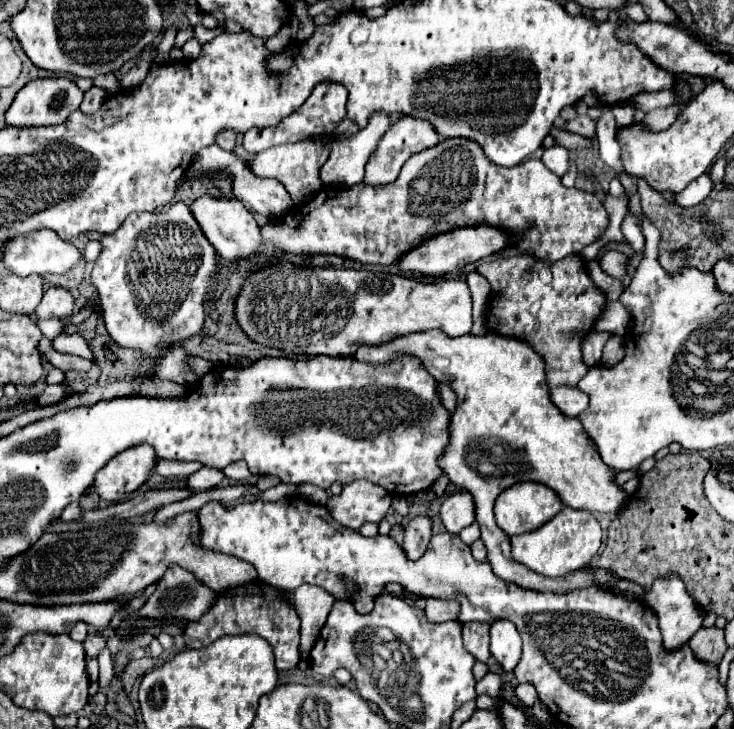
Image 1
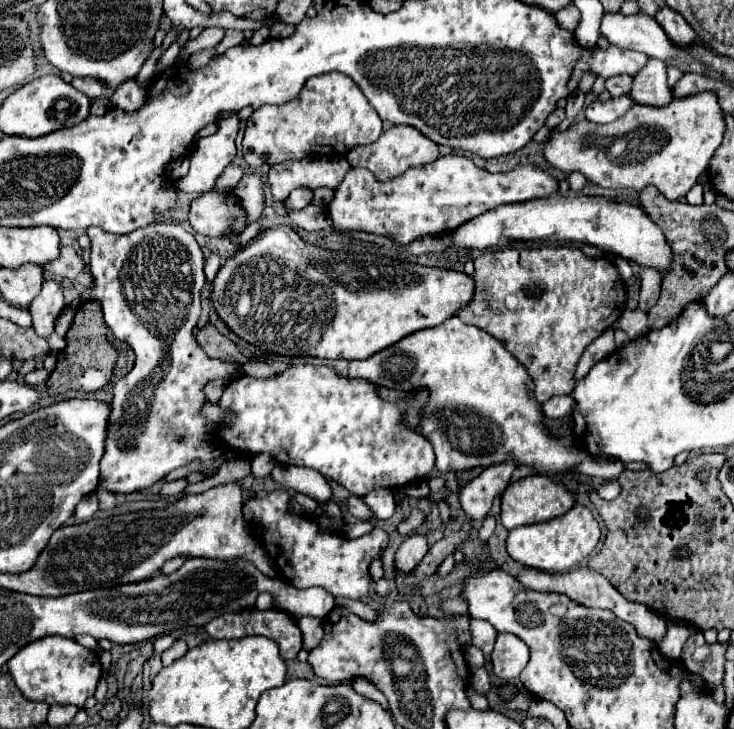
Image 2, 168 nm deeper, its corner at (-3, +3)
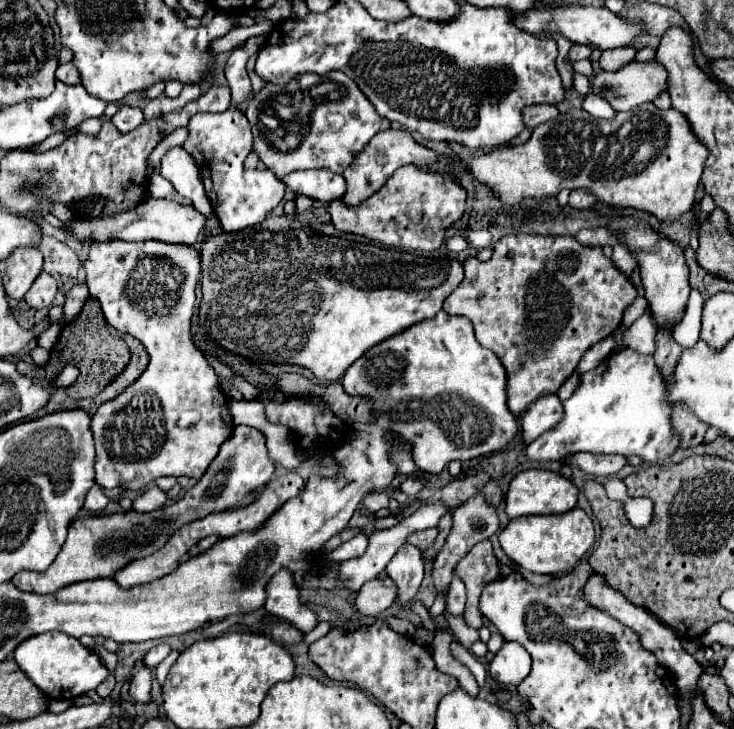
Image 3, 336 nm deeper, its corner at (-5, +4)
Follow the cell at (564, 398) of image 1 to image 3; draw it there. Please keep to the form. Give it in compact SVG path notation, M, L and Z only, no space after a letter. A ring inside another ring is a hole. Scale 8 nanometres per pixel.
M557 394L553 396L541 396L533 406L529 406L521 418L521 440L525 444L531 444L537 436L553 428L563 416L563 406Z

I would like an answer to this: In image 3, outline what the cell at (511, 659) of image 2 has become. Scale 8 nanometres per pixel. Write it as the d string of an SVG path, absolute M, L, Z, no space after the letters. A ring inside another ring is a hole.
M505 642L489 664L489 676L501 684L519 686L531 672L531 656L517 642Z

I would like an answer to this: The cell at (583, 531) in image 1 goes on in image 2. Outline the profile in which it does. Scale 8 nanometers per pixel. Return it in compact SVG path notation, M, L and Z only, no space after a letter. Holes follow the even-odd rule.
M573 505L565 515L545 521L545 523L535 523L535 525L525 525L509 531L507 537L507 551L509 555L527 567L535 569L545 569L551 573L563 573L575 569L585 557L593 553L601 537L599 523L591 515L591 511L585 505Z

